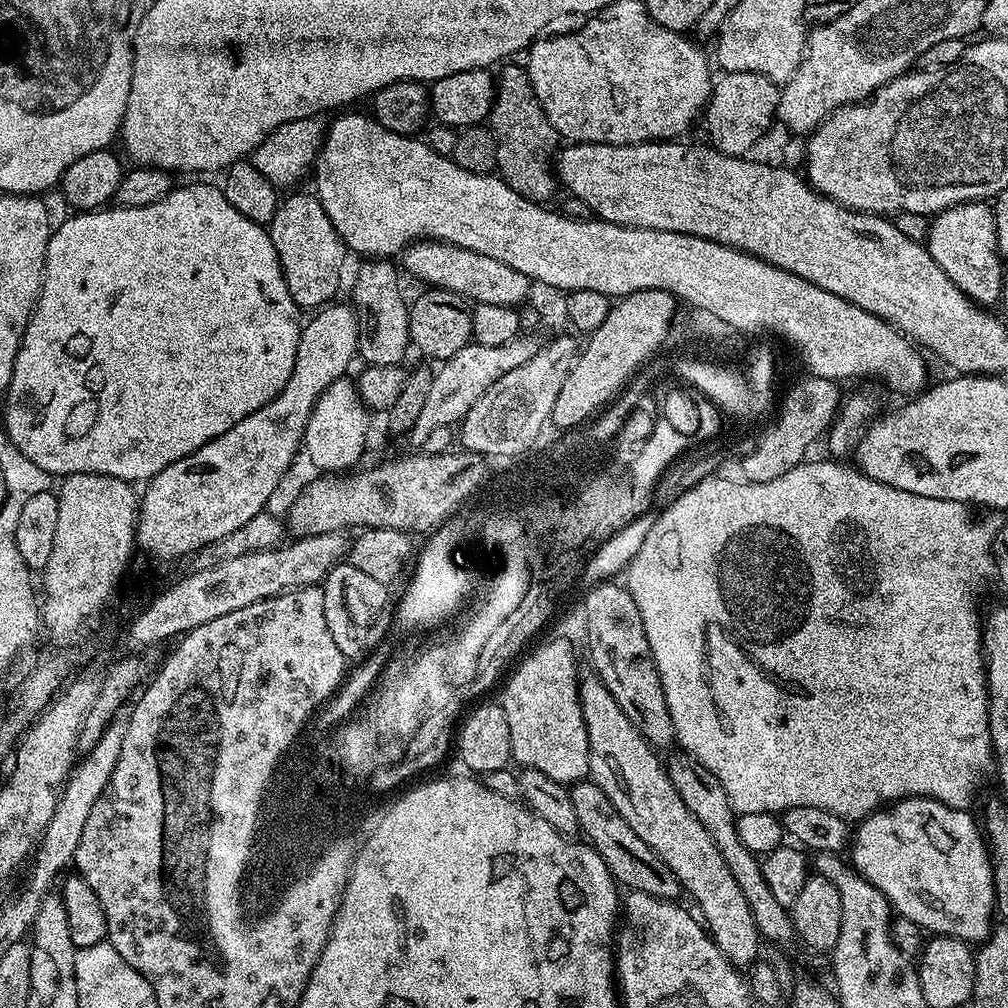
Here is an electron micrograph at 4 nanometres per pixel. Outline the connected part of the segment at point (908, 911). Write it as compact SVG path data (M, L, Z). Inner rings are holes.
M925 796L897 800L859 821L860 829L855 829L850 840L851 867L870 881L899 915L919 924L925 933L983 942L994 927L996 894L986 837L972 814Z

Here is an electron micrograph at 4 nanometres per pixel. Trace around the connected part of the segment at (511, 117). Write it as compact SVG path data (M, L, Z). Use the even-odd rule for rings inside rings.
M516 62L505 63L499 69L500 76L498 72L495 77L496 97L492 103L490 127L496 136L496 166L499 175L515 192L528 200L548 202L558 189L552 161L558 148L558 134L550 118L546 118L546 110L542 110L538 94L534 94L527 67L520 65L519 68L512 63Z

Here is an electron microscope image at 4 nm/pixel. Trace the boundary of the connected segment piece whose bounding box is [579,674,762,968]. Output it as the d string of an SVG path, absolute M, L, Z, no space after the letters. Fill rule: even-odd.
M581 675L579 681L580 709L588 735L590 779L610 802L614 802L614 810L626 818L630 830L634 830L634 834L638 834L638 838L642 838L642 842L646 842L646 846L650 846L656 857L676 875L681 889L696 899L699 915L711 935L715 951L719 955L721 952L736 968L756 964L762 937L754 922L750 902L746 902L746 894L742 894L738 882L734 882L726 858L722 858L702 822L690 814L686 802L682 802L678 790L674 790L667 767L663 763L660 765L656 757L657 749L636 729L634 722L622 714L622 706L614 702L614 694L606 690L600 677Z

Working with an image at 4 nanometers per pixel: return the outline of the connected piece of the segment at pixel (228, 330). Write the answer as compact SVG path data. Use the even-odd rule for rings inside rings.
M184 184L181 188L180 185L173 187L172 191L150 206L138 206L137 208L108 206L94 212L77 211L72 214L69 220L64 220L61 224L57 223L52 229L52 237L48 240L46 262L44 263L44 281L40 287L40 297L36 300L36 309L32 311L32 316L28 320L24 337L20 343L20 349L14 358L14 374L6 389L8 401L4 404L2 427L7 430L10 442L15 448L22 450L22 454L26 454L26 458L30 458L30 462L42 466L42 470L46 470L54 478L63 478L74 474L106 474L110 478L122 478L129 482L150 481L162 470L166 470L166 466L186 458L186 454L194 454L194 450L198 450L202 446L206 446L206 442L226 434L226 430L230 430L230 426L238 426L238 422L242 422L242 418L254 414L254 410L266 406L266 402L279 396L280 391L286 386L286 382L290 382L290 374L294 370L294 358L298 354L298 342L302 327L302 319L300 320L299 315L301 316L301 313L290 298L290 290L286 286L286 278L282 274L282 266L278 262L278 254L274 250L274 242L270 238L267 227L250 222L250 218L246 218L244 214L238 214L238 210L234 210L234 206L230 206L230 202L226 202L223 187L216 185L215 188L212 184Z

